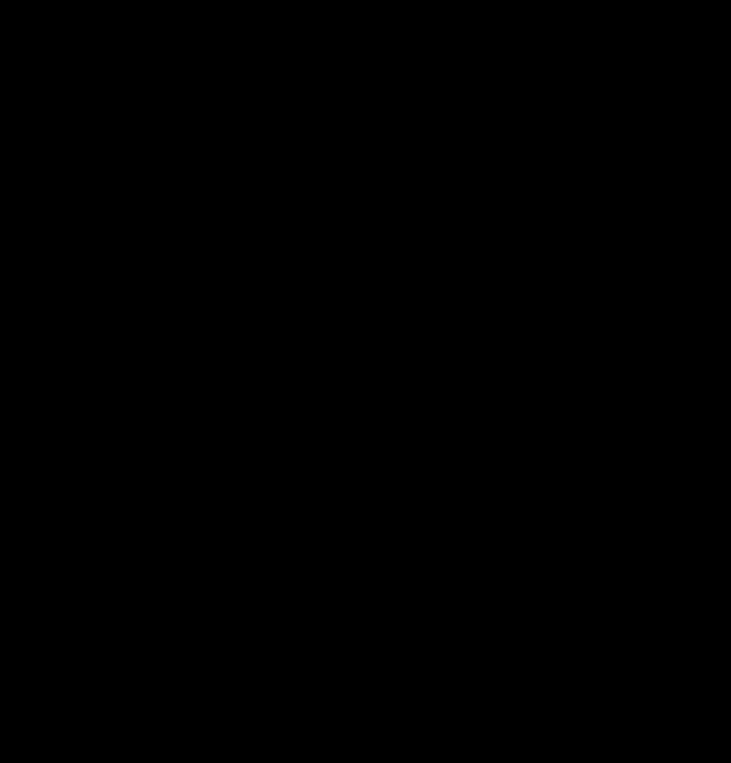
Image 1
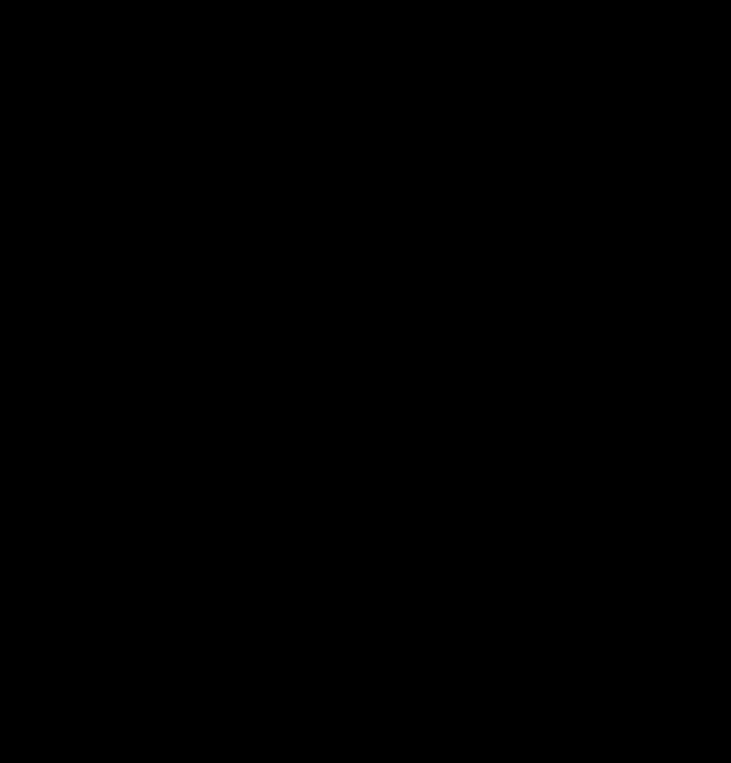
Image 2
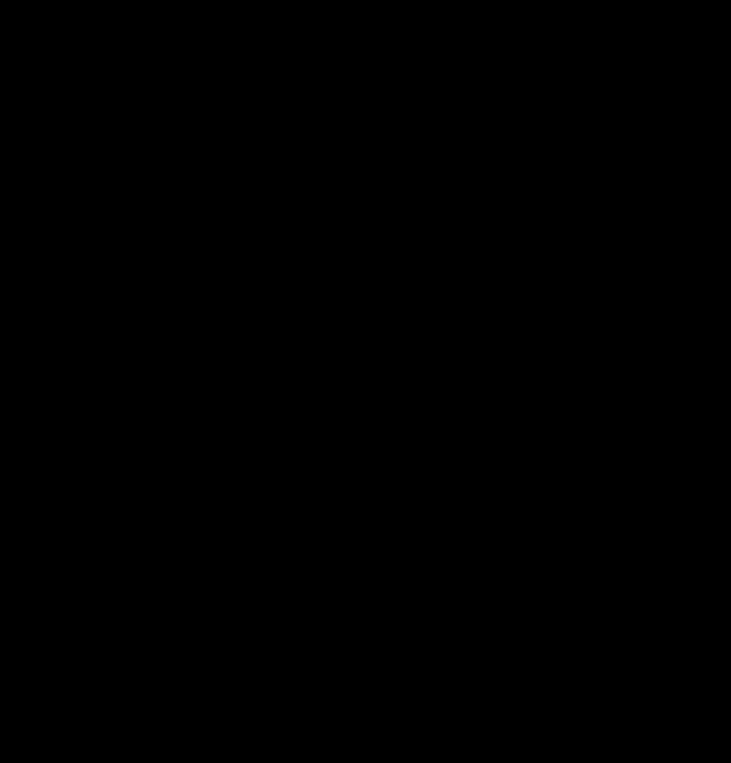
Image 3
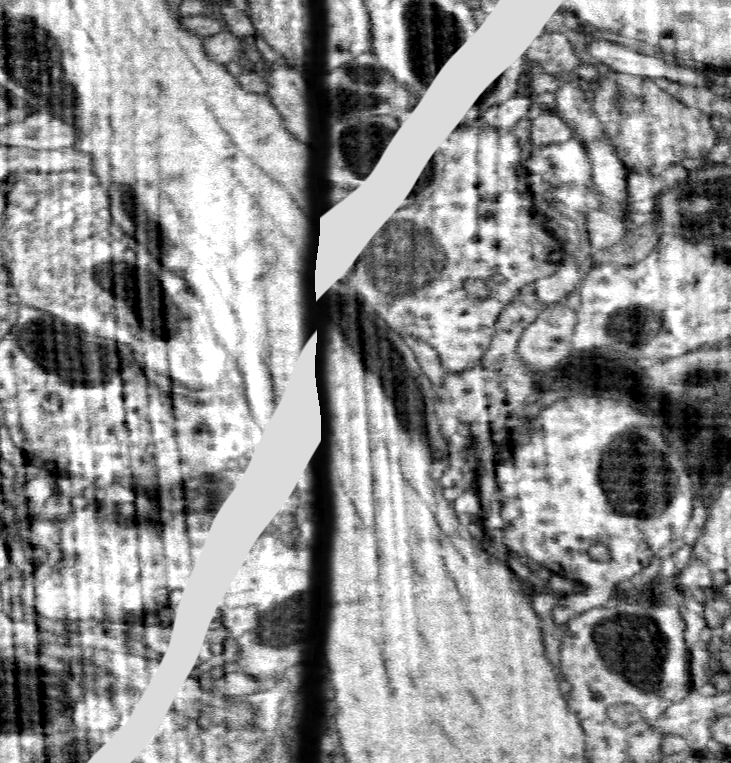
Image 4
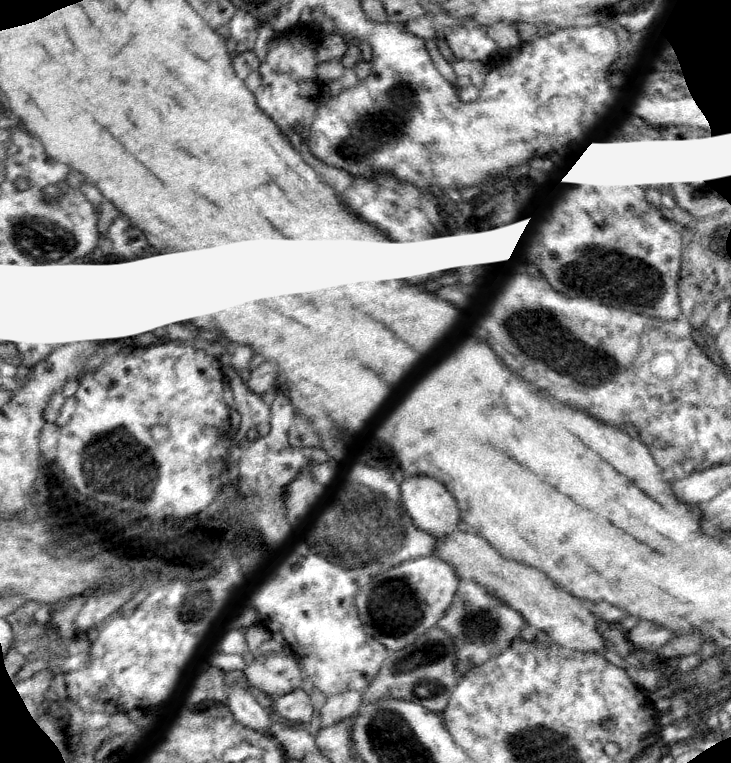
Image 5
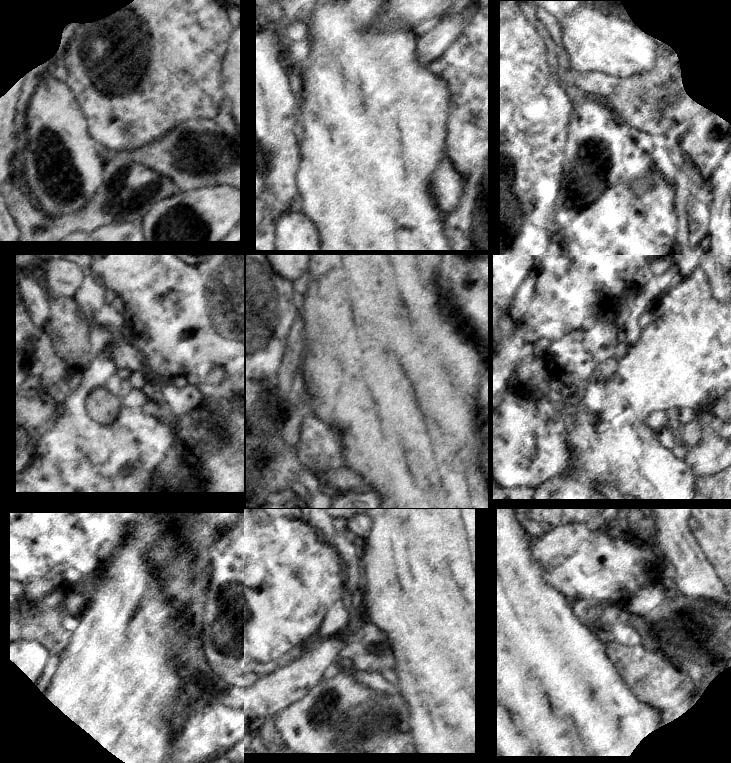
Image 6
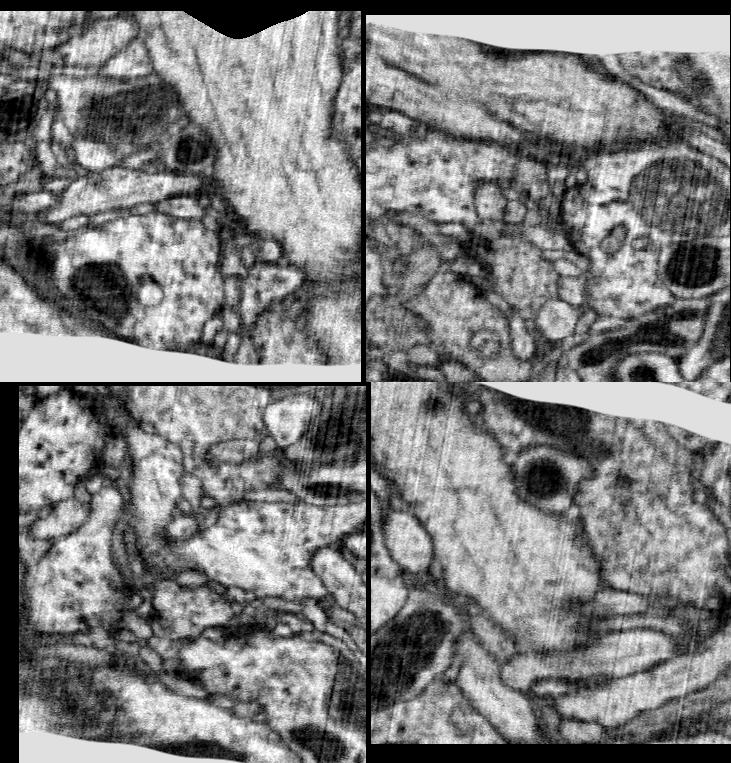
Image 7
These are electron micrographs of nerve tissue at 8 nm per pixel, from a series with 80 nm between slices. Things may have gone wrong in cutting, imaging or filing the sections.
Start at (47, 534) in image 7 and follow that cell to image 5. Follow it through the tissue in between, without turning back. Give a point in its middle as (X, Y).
(556, 94)

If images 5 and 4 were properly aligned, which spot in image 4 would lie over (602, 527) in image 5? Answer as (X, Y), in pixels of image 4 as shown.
(199, 152)

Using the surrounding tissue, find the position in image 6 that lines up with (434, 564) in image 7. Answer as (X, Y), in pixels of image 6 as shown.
(304, 200)

